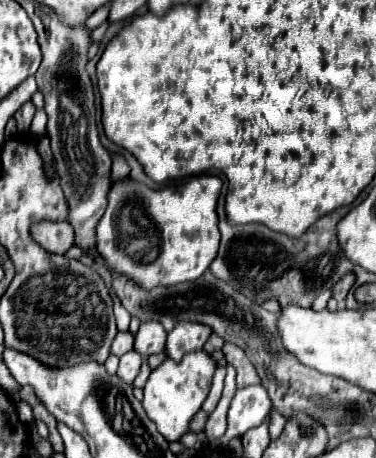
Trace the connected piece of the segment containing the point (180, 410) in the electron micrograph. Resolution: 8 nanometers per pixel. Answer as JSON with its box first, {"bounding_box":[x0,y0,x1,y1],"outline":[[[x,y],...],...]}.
{"bounding_box":[142,349,218,441],"outline":[[[204,349],[188,353],[182,357],[180,363],[174,363],[174,359],[166,357],[162,361],[162,365],[158,365],[144,387],[144,399],[142,405],[148,413],[148,417],[156,423],[158,431],[164,435],[164,439],[168,441],[178,441],[182,433],[188,431],[188,423],[192,419],[192,415],[202,407],[210,385],[212,385],[212,375],[216,371],[218,363],[216,359],[206,353]]]}

